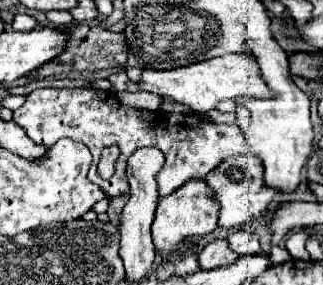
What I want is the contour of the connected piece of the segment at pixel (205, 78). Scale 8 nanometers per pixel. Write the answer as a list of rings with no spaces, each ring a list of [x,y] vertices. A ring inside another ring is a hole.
[[[224,54],[176,70],[144,70],[140,88],[160,94],[162,98],[172,98],[176,102],[188,104],[194,112],[208,112],[226,98],[238,98],[246,94],[254,98],[268,98],[268,94],[272,94],[272,90],[268,90],[268,86],[264,86],[264,80],[260,78],[260,68],[256,66],[256,60],[252,60],[252,56],[248,54]]]

